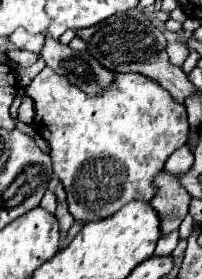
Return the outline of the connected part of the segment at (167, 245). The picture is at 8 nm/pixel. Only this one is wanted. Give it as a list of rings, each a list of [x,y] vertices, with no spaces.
[[[173,230],[165,236],[161,236],[157,242],[157,246],[154,252],[154,255],[166,256],[173,252],[175,246],[177,246],[177,240],[179,240],[179,232]]]

